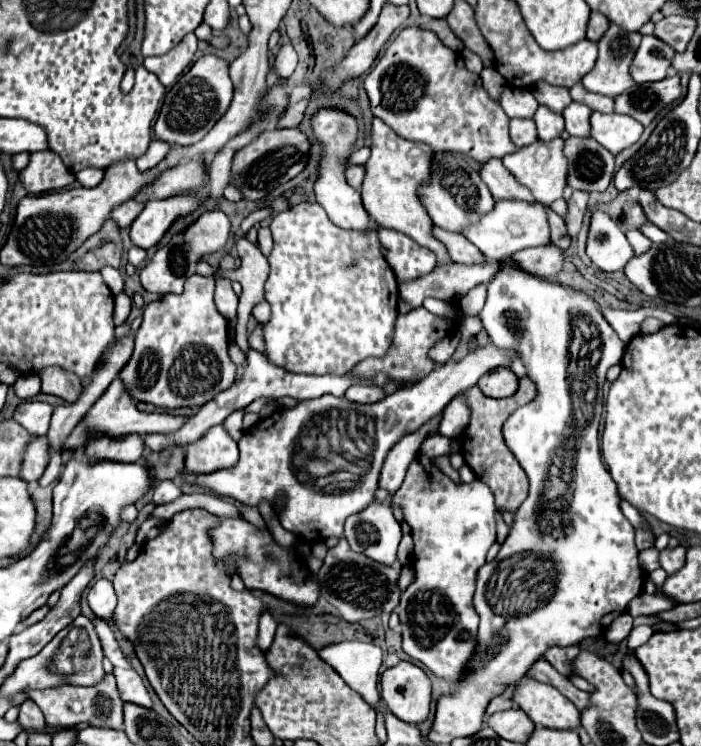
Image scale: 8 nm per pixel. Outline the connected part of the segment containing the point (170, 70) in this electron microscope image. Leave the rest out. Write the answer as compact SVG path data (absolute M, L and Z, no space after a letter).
M190 33L168 53L160 57L146 57L144 67L150 73L154 73L164 87L172 87L172 83L176 83L178 77L190 67L196 53L196 45L198 45L198 39L194 33Z

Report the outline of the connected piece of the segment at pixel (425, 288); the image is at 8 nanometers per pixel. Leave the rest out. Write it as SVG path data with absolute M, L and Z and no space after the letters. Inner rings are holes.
M488 261L482 265L460 265L460 263L452 263L448 265L440 265L436 269L432 269L432 273L416 279L416 281L404 281L400 283L400 297L404 301L408 301L412 307L420 307L422 301L426 297L434 297L434 299L442 299L442 301L460 301L472 287L480 285L480 283L490 283L490 279L500 271L500 261Z

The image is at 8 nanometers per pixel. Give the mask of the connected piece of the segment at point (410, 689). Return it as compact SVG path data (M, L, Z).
M400 661L382 673L382 699L406 723L422 723L430 713L432 689L428 675L410 661Z

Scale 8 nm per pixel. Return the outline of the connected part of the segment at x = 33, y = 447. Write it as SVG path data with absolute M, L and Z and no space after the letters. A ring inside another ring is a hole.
M48 437L32 439L24 451L24 459L22 459L22 467L20 467L20 479L24 479L26 483L38 481L38 477L44 473L48 461L50 461L48 451L50 451Z

